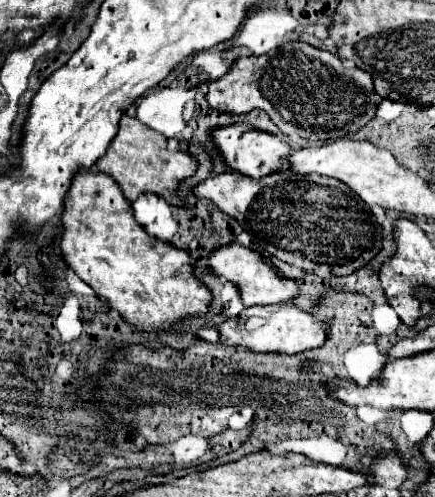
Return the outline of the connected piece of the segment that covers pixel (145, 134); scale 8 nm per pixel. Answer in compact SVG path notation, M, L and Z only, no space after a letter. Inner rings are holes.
M123 113L117 135L113 137L107 153L95 165L99 167L99 171L115 179L115 183L121 187L127 199L133 201L141 193L151 191L151 193L163 195L167 203L173 203L173 205L181 205L179 197L175 195L177 183L191 177L197 169L197 163L189 155L181 151L167 151L167 139L157 131L143 127L143 123L139 123L139 119L131 117L129 113Z

